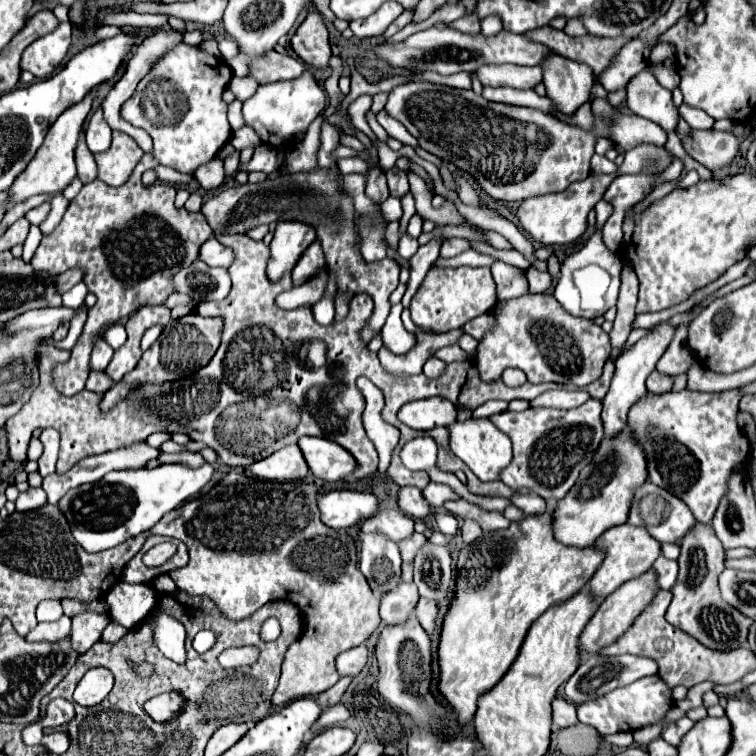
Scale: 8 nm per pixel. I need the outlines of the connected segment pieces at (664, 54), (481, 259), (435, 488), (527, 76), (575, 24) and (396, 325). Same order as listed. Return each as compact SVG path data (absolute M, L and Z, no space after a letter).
M660 44L660 46L656 46L654 50L652 50L652 54L650 54L650 62L652 64L658 64L658 62L662 62L662 60L666 60L666 58L674 58L674 46L672 44Z
M469 249L453 258L444 259L439 257L433 265L440 267L453 267L453 268L459 266L491 267L491 265L495 261L496 259L490 256L483 255L473 249Z
M430 482L430 484L422 490L422 496L424 496L424 500L426 500L430 506L434 506L434 508L442 508L444 502L448 502L448 500L458 500L458 498L460 498L450 486L438 484L438 482Z
M486 64L478 68L478 78L484 86L510 86L518 90L532 90L542 82L540 66L514 66L514 64Z
M572 18L572 20L568 20L564 32L566 32L568 36L584 36L584 34L586 34L586 28L584 28L584 24L582 24L580 18Z
M394 304L386 318L386 324L382 326L382 332L380 332L384 346L388 346L394 354L406 354L416 344L414 336L402 326L400 312L402 312L402 304Z

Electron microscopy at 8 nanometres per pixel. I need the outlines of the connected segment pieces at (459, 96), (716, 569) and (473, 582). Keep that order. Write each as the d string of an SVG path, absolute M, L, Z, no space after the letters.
M430 82L396 86L388 96L386 110L406 126L420 148L470 172L482 190L504 202L562 192L572 182L584 180L590 174L596 136L610 134L612 140L624 142L624 150L632 150L640 144L666 144L666 132L640 116L624 116L618 112L612 128L594 116L596 130L584 132L534 108L496 104L474 90L458 90Z
M696 522L682 540L682 554L678 558L678 580L672 586L672 604L666 620L682 632L696 638L710 650L734 650L746 644L752 618L728 606L718 588L718 574L724 570L724 548L714 534L712 524Z
M550 512L542 516L528 516L522 522L512 522L506 530L486 532L482 538L460 550L456 562L456 590L444 616L438 644L438 690L452 706L458 724L464 726L474 718L478 698L484 692L492 690L510 670L532 622L540 618L550 606L566 602L568 598L578 594L588 584L600 564L602 552L598 552L594 546L580 550L564 546L554 538Z

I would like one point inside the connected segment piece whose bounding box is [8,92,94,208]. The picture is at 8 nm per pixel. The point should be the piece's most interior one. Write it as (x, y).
(52, 170)

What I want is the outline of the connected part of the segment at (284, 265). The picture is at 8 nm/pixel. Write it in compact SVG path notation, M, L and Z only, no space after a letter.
M280 222L276 226L274 238L270 242L270 260L268 260L268 280L278 282L284 274L292 272L304 250L316 240L314 228L306 224Z

